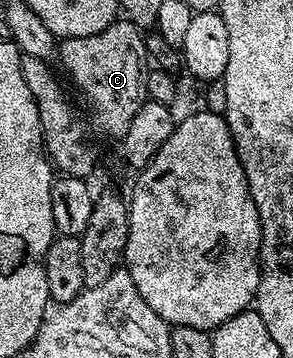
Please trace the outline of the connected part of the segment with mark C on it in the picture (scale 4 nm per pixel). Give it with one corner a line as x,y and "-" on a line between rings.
115,19
110,26
96,35
83,37
64,37
56,49
57,60
62,60
68,76
74,80
74,85
86,96
90,109
94,112
94,121
114,139
120,139
128,131
128,123
132,123
132,115
141,107
146,92
146,75
148,65
142,62
142,53
146,45
142,42
143,30
139,29
129,19

